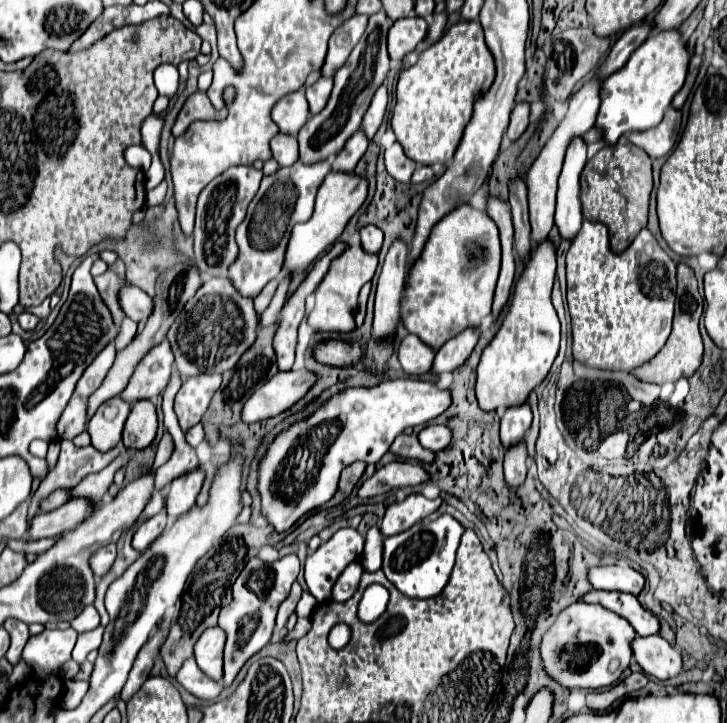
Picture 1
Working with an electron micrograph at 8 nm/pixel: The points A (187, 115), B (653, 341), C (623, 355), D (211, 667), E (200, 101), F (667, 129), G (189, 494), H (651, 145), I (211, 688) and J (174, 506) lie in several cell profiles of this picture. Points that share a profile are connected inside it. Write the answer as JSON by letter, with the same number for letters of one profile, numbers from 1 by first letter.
{"A":1,"B":2,"C":2,"D":3,"E":1,"F":4,"G":5,"H":4,"I":6,"J":5}

